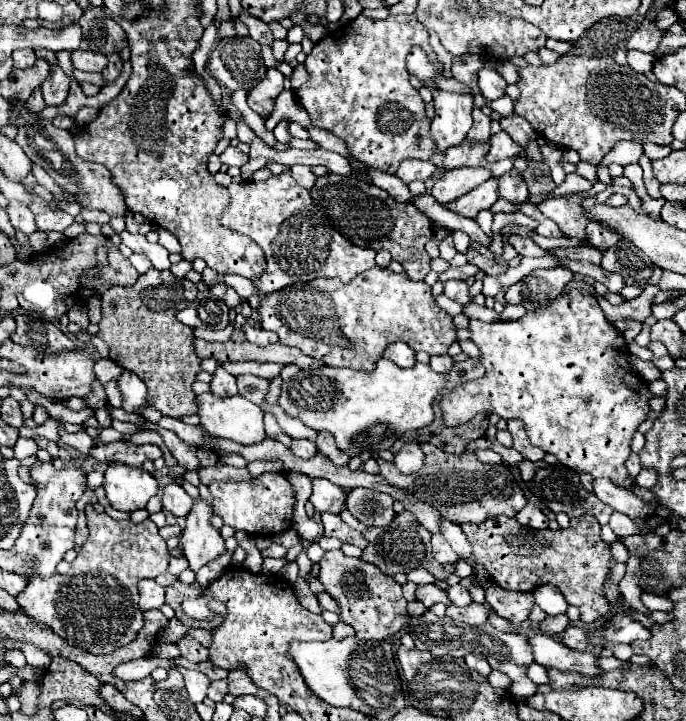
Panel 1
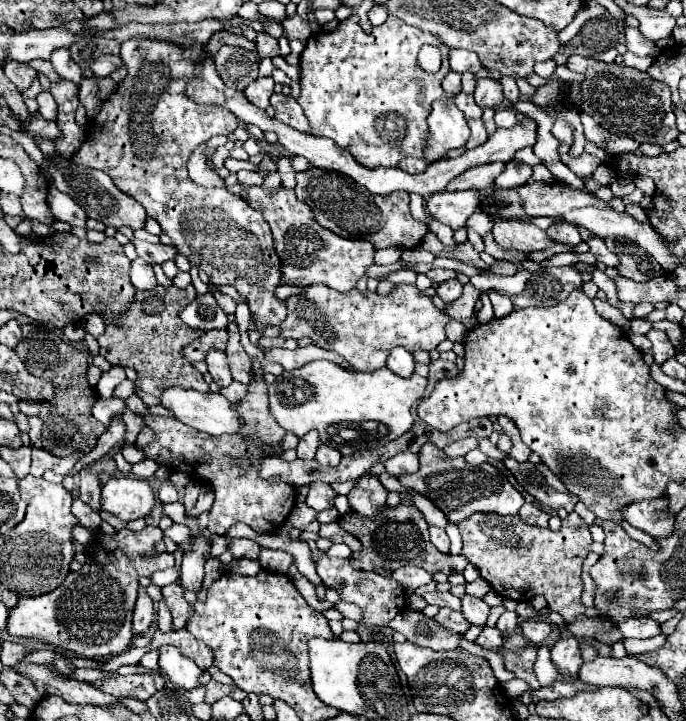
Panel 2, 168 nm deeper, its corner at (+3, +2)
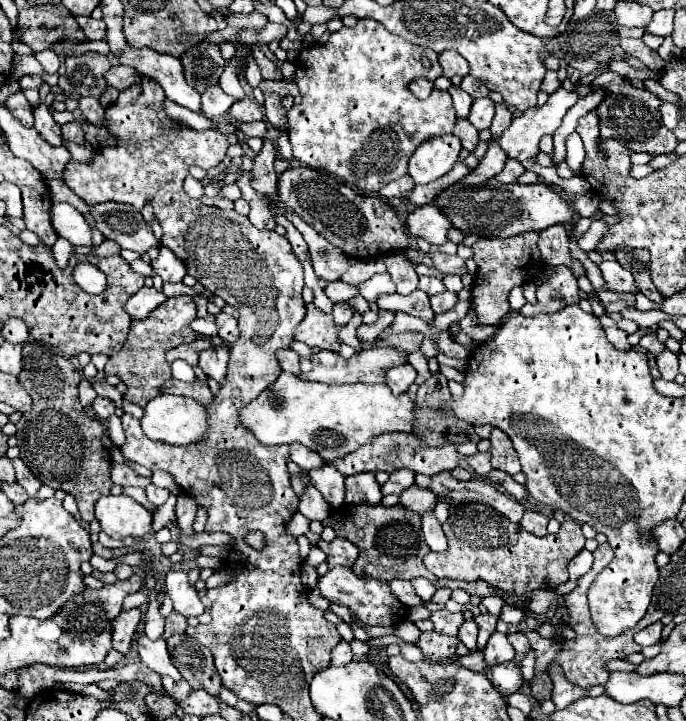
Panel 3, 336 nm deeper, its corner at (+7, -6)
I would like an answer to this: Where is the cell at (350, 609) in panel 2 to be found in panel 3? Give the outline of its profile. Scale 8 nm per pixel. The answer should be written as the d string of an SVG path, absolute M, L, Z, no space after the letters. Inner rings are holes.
M403 622L403 624L399 624L399 628L395 630L395 636L403 638L403 640L409 642L409 644L415 644L415 642L419 640L419 636L421 636L421 630L419 630L413 622Z

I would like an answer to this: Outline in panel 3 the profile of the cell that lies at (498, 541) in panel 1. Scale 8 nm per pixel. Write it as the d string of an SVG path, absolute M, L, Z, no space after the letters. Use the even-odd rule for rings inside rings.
M467 502L467 504L451 508L449 518L443 524L443 532L447 536L449 546L441 554L429 552L423 558L423 564L427 566L427 570L431 570L437 578L453 578L453 580L477 580L477 578L481 578L481 580L489 582L493 588L499 588L503 592L513 592L513 594L519 594L519 596L527 596L529 592L543 588L545 580L551 582L551 588L567 582L569 580L567 564L585 546L585 536L581 532L581 524L571 520L571 518L561 524L561 530L557 534L549 534L549 536L539 538L539 536L523 530L519 524L509 522L509 518L497 514L491 506L475 504L475 502Z

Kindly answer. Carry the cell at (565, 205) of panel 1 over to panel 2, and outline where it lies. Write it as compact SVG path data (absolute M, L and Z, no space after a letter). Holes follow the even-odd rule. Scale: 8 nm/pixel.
M555 222L547 228L547 234L557 240L557 242L563 242L563 244L579 244L581 242L581 234L579 234L579 228L569 224L569 222Z

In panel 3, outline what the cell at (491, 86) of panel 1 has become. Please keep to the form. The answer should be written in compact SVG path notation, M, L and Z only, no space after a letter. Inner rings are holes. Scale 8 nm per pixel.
M477 98L477 100L473 100L469 122L481 132L491 126L493 114L495 114L495 104L489 98Z

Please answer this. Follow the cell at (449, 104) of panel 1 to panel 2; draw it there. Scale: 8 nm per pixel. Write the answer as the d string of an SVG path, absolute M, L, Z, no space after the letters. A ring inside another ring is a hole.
M453 96L445 100L433 102L433 110L427 118L431 138L425 150L425 160L435 162L445 158L445 152L451 148L459 148L469 140L469 126L457 104L453 102Z

